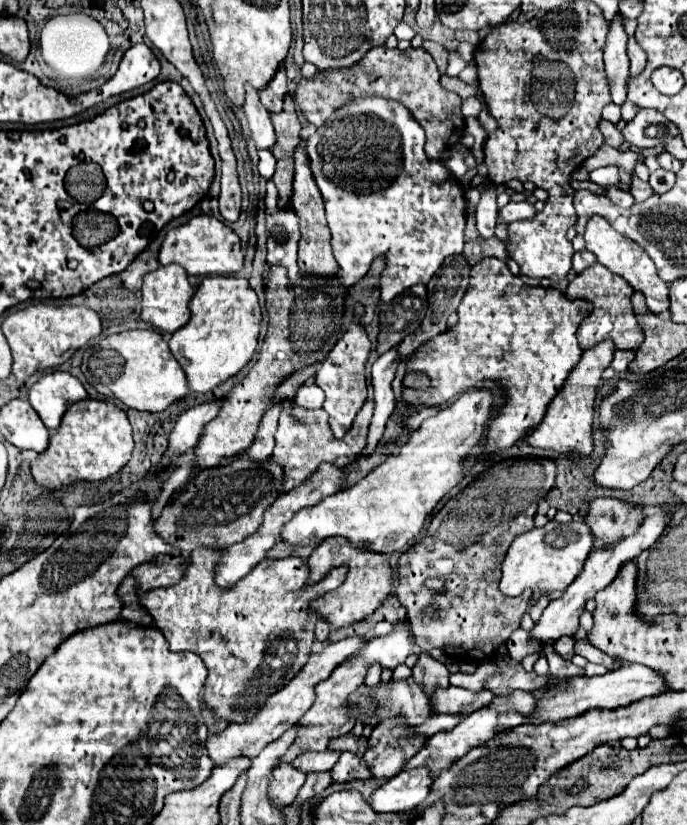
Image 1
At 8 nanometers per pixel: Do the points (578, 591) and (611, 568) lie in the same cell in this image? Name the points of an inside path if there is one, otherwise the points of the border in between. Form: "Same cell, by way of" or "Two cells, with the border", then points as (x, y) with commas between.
Same cell, by way of (595, 579)

